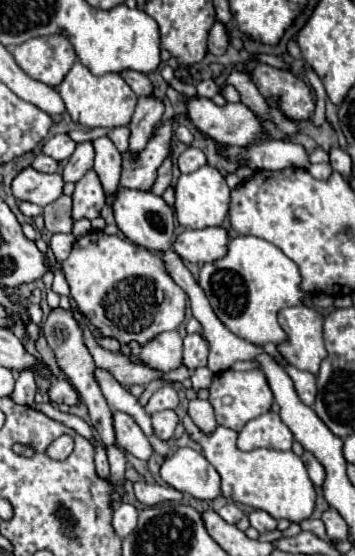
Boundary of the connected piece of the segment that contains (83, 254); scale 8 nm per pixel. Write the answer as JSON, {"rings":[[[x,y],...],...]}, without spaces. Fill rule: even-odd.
{"rings":[[[89,231],[73,243],[71,255],[63,261],[63,271],[71,287],[71,297],[77,301],[85,319],[101,335],[117,339],[121,343],[119,353],[137,365],[143,365],[143,361],[129,351],[129,343],[137,341],[145,345],[159,333],[177,329],[185,317],[187,297],[183,289],[165,273],[155,253],[129,239]]]}

